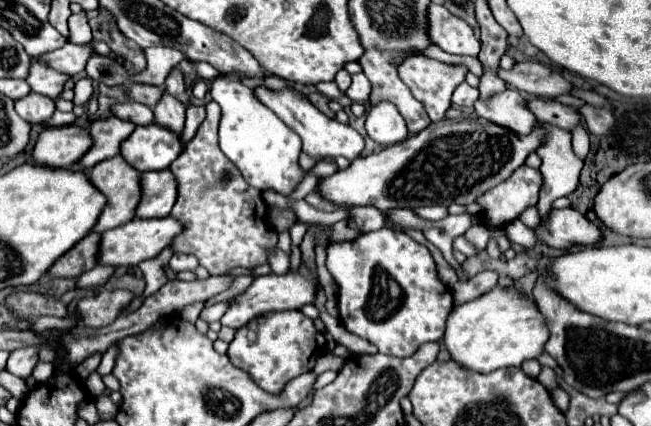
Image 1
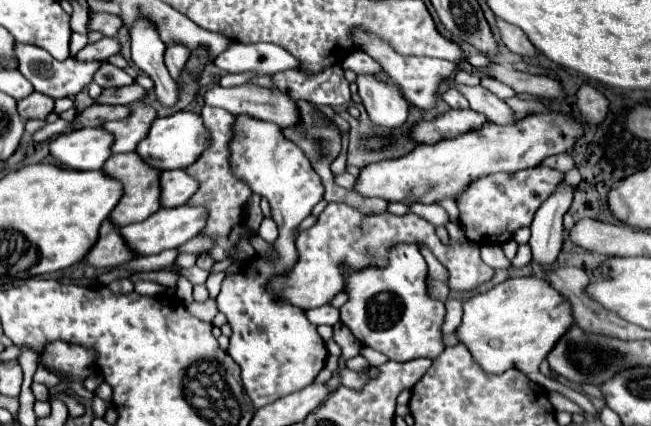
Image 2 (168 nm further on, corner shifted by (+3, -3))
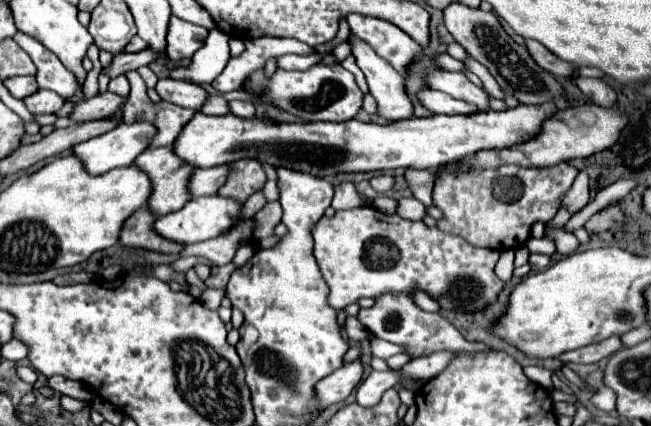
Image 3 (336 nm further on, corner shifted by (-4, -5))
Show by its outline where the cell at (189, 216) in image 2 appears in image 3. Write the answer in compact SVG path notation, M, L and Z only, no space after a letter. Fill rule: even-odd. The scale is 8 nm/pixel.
M217 194L215 196L201 196L201 198L189 200L177 212L171 212L171 214L157 218L155 224L153 224L153 230L159 236L163 236L171 242L195 244L195 242L203 242L203 240L209 240L209 238L217 238L223 230L231 228L239 218L239 210L241 210L241 204L237 204L231 198L223 198L223 196L217 196ZM189 236L193 236L193 238L189 238Z

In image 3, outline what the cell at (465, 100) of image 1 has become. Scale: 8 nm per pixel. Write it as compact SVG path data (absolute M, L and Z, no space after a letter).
M449 86L449 88L451 88L451 94L443 94L443 92L437 92L431 88L421 90L419 100L433 114L473 114L473 112L477 112L477 106L473 106L465 100L451 98L451 96L453 97L453 86Z

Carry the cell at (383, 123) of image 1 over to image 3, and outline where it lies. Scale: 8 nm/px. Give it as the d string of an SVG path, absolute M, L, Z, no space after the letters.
M361 40L351 42L351 52L367 78L369 94L377 102L377 114L389 122L413 116L413 102L407 94L405 78Z

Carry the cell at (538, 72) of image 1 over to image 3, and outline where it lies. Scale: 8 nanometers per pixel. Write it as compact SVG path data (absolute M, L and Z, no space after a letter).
M349 14L347 22L351 36L367 42L375 54L385 58L395 70L399 70L399 74L407 74L407 66L413 64L419 54L423 54L423 48L415 40L385 20Z

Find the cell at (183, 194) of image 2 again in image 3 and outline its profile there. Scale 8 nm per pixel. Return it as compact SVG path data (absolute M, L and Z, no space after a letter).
M215 166L215 168L207 168L207 170L193 170L191 178L189 178L189 194L191 198L197 196L211 196L219 190L219 186L225 182L229 168L227 166Z

